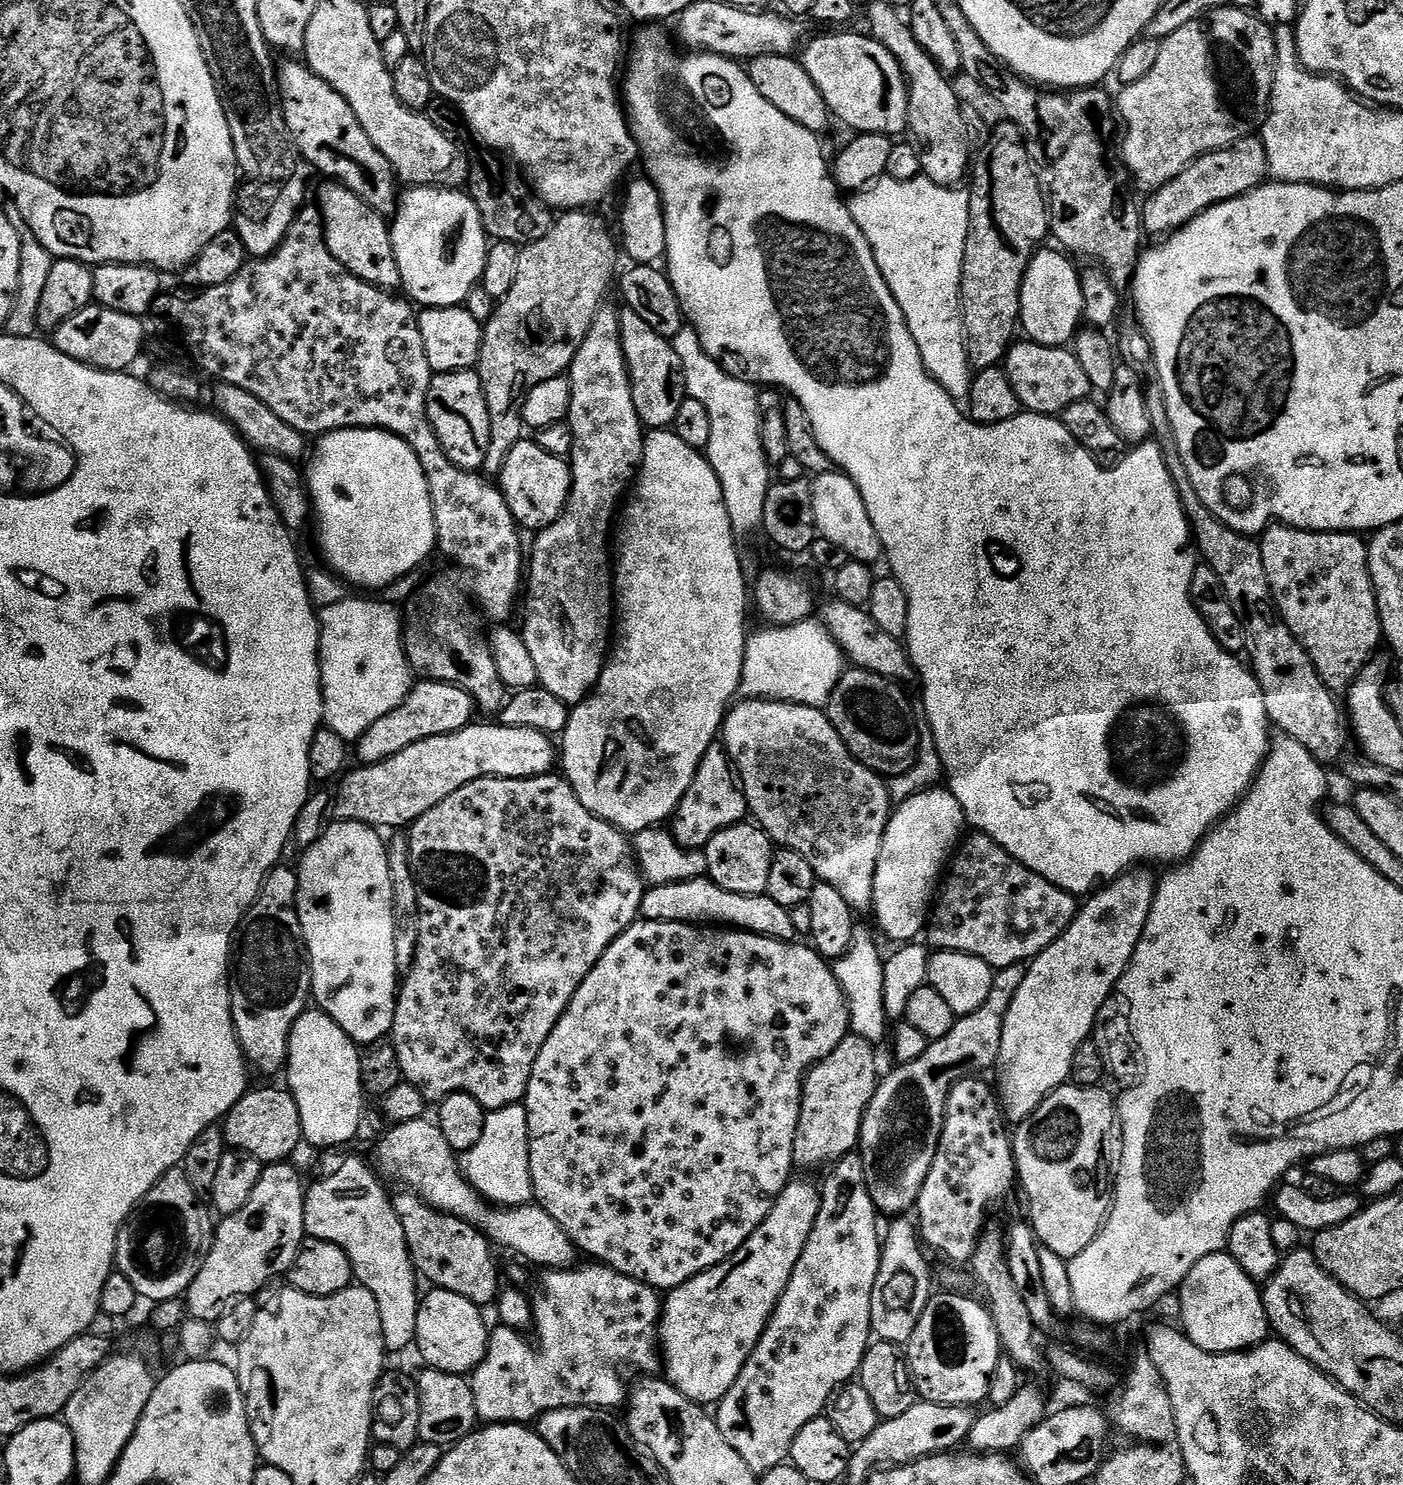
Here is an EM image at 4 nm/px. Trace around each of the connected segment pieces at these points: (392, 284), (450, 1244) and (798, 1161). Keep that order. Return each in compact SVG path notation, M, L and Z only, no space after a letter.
M324 182L321 186L318 207L324 219L324 241L346 271L376 288L396 290L401 287L398 262L392 254L390 224L381 213L335 182Z
M400 1190L400 1193L395 1193L392 1196L392 1205L394 1206L394 1214L398 1214L398 1222L402 1222L402 1234L406 1234L406 1246L408 1247L408 1253L412 1259L412 1264L416 1268L417 1273L421 1277L424 1276L429 1280L429 1285L432 1288L441 1288L442 1290L450 1290L451 1292L460 1292L470 1302L479 1304L481 1306L495 1305L496 1297L500 1295L502 1291L502 1283L500 1284L500 1276L502 1280L502 1272L496 1269L496 1260L492 1257L492 1251L494 1251L493 1245L490 1243L487 1236L484 1233L479 1232L473 1224L467 1224L462 1218L454 1218L453 1216L447 1216L445 1212L440 1212L436 1208L431 1208L421 1196L417 1196L415 1192L411 1190Z
M849 1034L826 1058L808 1069L804 1077L804 1089L800 1095L800 1117L794 1134L793 1165L800 1168L820 1168L831 1166L844 1156L855 1153L860 1142L860 1127L865 1110L874 1098L878 1075L876 1076L877 1049L866 1038Z

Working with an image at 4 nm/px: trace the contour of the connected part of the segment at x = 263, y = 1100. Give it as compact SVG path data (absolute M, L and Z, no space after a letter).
M253 1087L222 1121L225 1145L258 1158L264 1166L287 1161L291 1157L288 1155L304 1140L298 1102L294 1102L291 1092L280 1088Z

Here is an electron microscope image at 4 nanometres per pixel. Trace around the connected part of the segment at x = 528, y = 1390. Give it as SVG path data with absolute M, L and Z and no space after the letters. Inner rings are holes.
M599 1262L577 1263L575 1266L567 1268L549 1268L541 1271L540 1285L536 1288L536 1296L531 1297L532 1302L532 1322L534 1333L536 1332L536 1345L533 1346L527 1340L523 1331L496 1326L491 1329L488 1338L488 1353L482 1358L482 1362L473 1368L470 1373L470 1383L474 1394L474 1403L477 1406L477 1414L481 1421L488 1424L522 1424L531 1425L540 1419L542 1414L550 1410L559 1408L606 1408L616 1410L627 1401L630 1391L629 1385L624 1385L624 1368L637 1368L640 1374L656 1374L662 1368L662 1356L658 1351L658 1341L660 1338L660 1313L662 1311L662 1296L657 1289L651 1288L649 1284L638 1282L621 1272L615 1272L606 1264Z

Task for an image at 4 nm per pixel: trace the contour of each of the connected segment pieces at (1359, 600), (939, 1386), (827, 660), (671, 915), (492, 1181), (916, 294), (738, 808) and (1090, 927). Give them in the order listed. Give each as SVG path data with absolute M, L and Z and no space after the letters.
M1279 522L1265 528L1258 543L1262 566L1266 566L1266 578L1270 582L1272 603L1281 620L1308 651L1326 687L1334 694L1347 693L1365 664L1373 659L1375 648L1382 644L1376 591L1368 569L1367 543L1354 532L1307 532Z
M937 1291L928 1300L906 1345L917 1393L935 1404L977 1406L988 1399L991 1371L1002 1355L998 1330L979 1299Z
M809 618L801 624L764 626L761 632L752 632L744 648L744 665L740 679L739 695L745 700L781 700L787 704L805 704L823 709L832 697L840 676L846 670L846 657L837 646L836 640L823 623Z
M707 878L675 881L672 884L649 887L642 898L640 914L645 920L701 926L727 926L732 930L753 932L775 940L795 941L797 939L794 922L790 922L788 909L778 906L774 898L766 894L762 896L734 894L730 890L722 890L722 886Z
M523 1103L511 1104L505 1108L494 1108L485 1115L482 1138L478 1138L478 1142L474 1142L472 1149L463 1153L460 1168L464 1171L464 1177L474 1186L474 1190L478 1190L478 1194L493 1206L516 1208L520 1204L533 1203L530 1142L528 1141L528 1112Z
M881 178L863 192L851 197L850 207L854 222L858 222L862 234L866 234L866 242L870 242L878 270L890 286L904 316L915 317L915 312L949 312L956 317L961 315L960 283L964 277L964 255L970 226L968 192L962 189L960 186L935 184L927 178Z
M723 743L711 744L694 774L694 782L690 782L690 790L686 790L682 802L671 817L670 833L673 839L683 848L703 850L710 838L718 834L718 830L739 824L748 815L748 799L734 775L727 750Z
M1137 866L1091 893L1068 929L1027 965L1026 978L1022 978L1022 986L1018 986L1014 1002L1010 1002L1010 1010L1004 1012L1002 1046L994 1065L1000 1109L1004 1111L1005 1121L1021 1124L1027 1116L1034 1114L1034 1110L1038 1110L1038 1106L1042 1106L1045 1096L1069 1083L1074 1050L1091 1037L1098 1010L1102 1002L1117 991L1130 958L1134 958L1138 938L1142 938L1146 918L1150 918L1158 876L1148 870L1147 867Z

